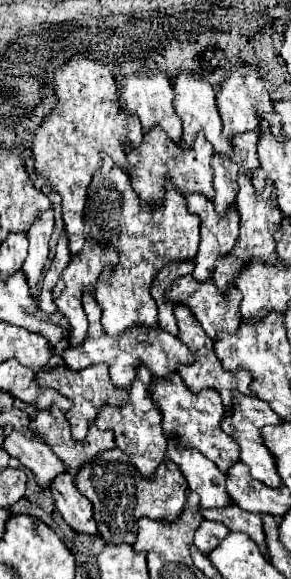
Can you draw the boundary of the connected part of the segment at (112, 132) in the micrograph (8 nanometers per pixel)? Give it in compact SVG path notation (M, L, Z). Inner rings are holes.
M73 57L55 73L55 91L59 103L43 125L37 129L33 141L35 171L43 177L49 189L61 195L65 233L71 255L77 255L85 245L83 209L87 201L93 173L101 167L101 153L107 153L121 169L129 171L125 145L141 145L143 127L137 117L125 117L121 111L121 95L109 67L87 57ZM89 85L89 89L87 89Z

